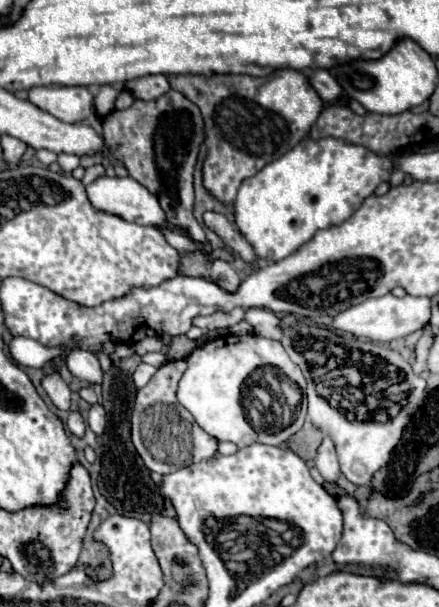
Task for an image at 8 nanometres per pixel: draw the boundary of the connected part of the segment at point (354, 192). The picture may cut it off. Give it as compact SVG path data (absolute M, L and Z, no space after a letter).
M304 139L284 157L268 163L260 173L242 181L234 201L236 227L266 261L280 261L306 245L320 229L344 223L382 181L392 175L394 163L342 139Z

